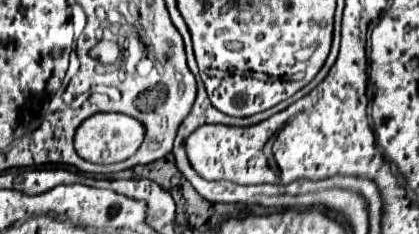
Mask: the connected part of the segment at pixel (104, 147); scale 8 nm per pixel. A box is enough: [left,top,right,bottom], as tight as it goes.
[75,113,143,165]

